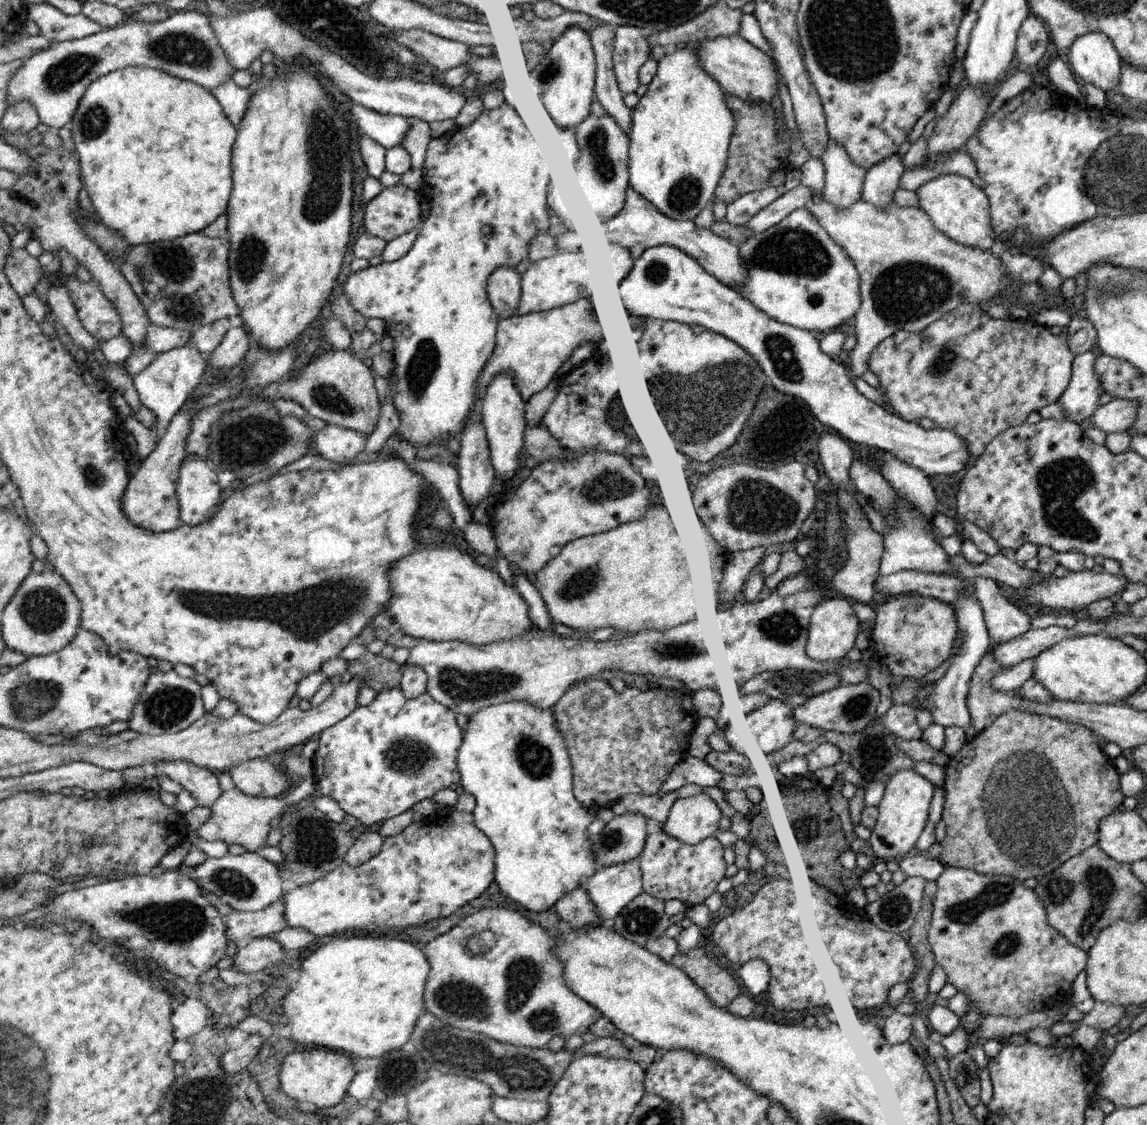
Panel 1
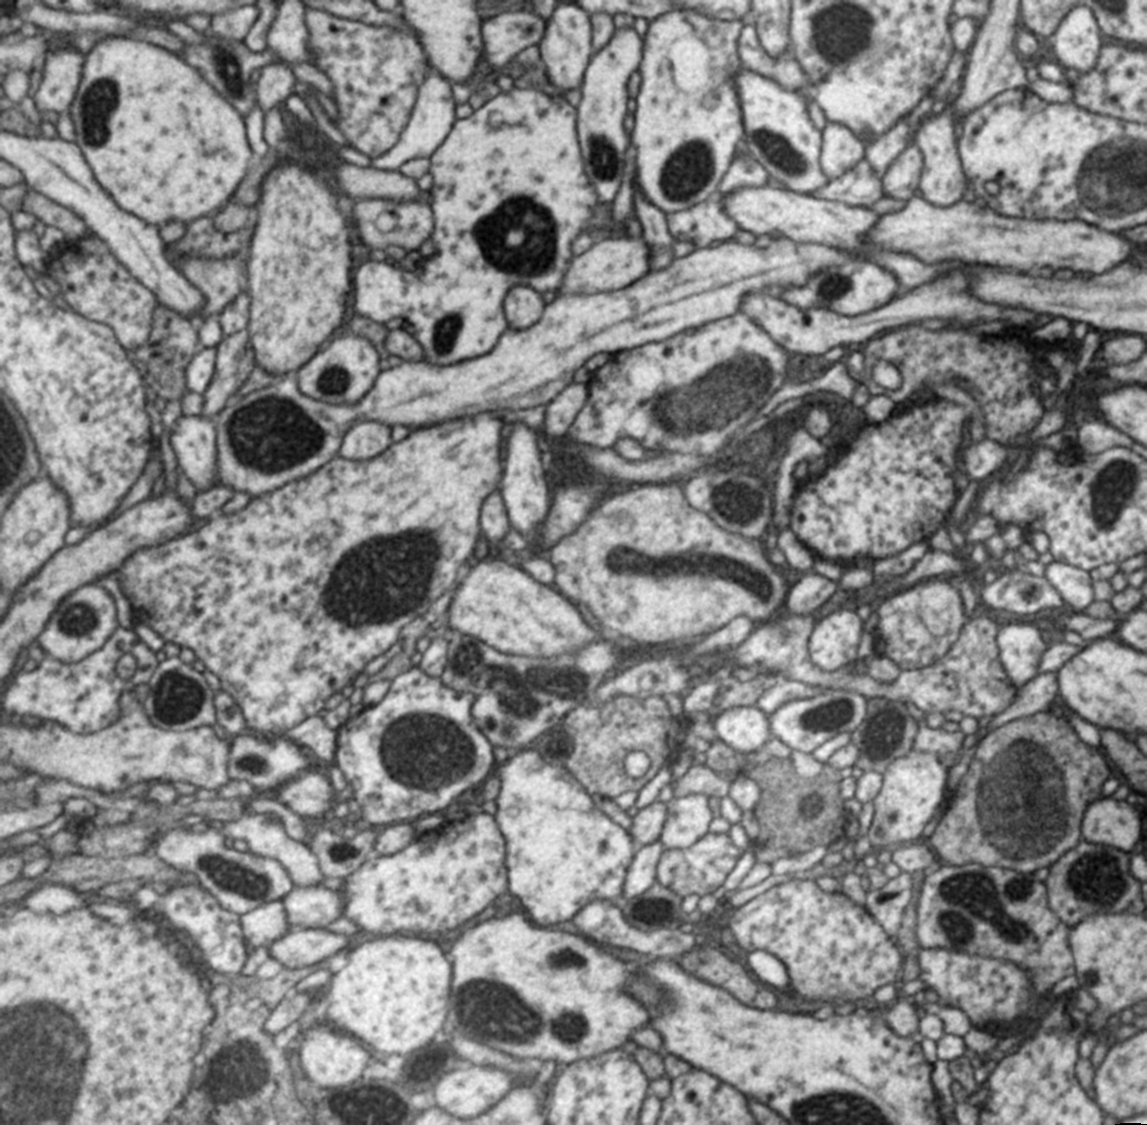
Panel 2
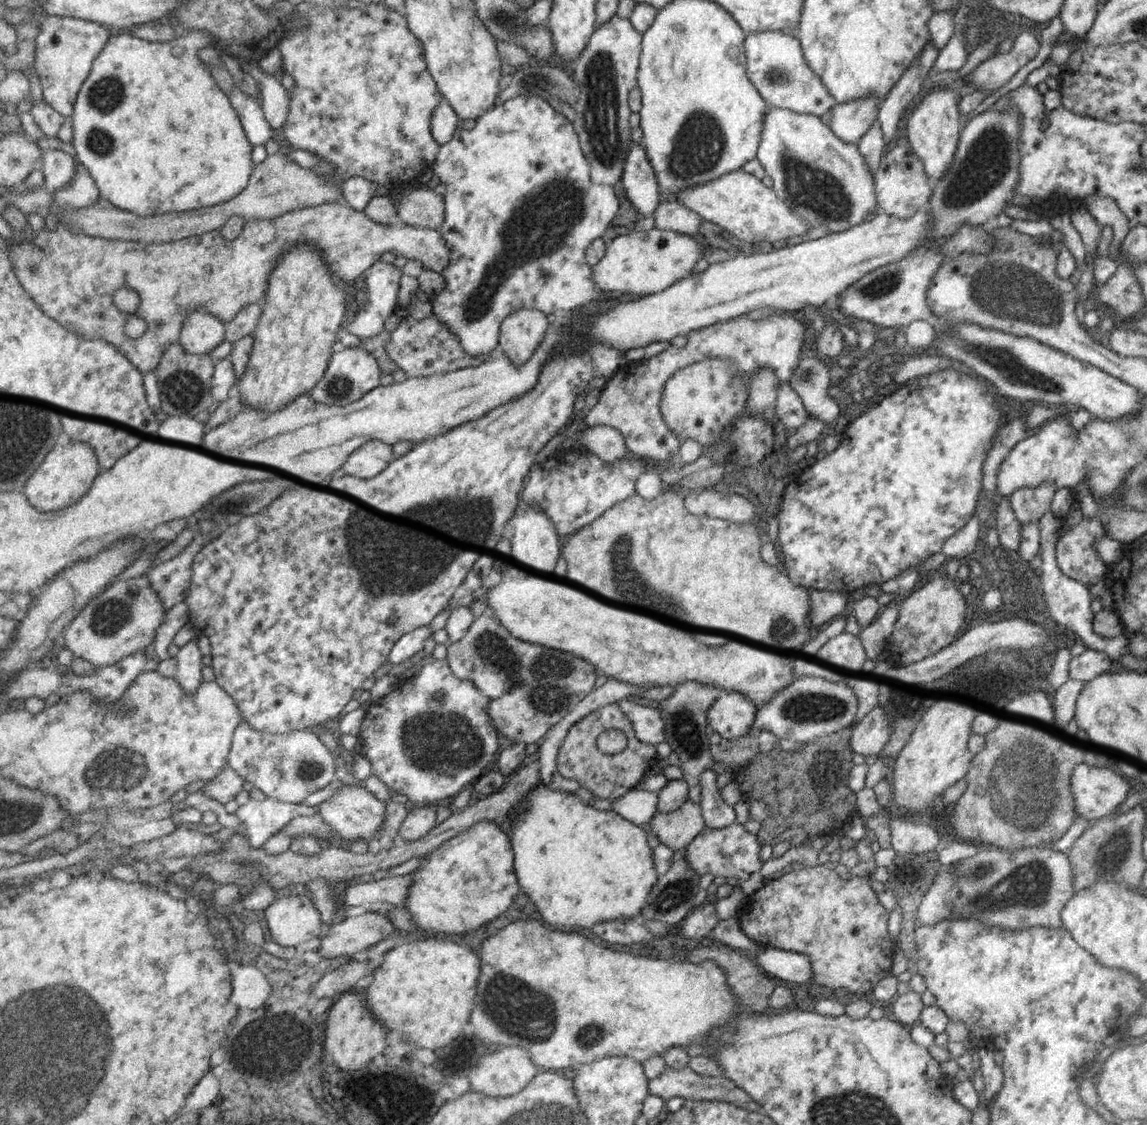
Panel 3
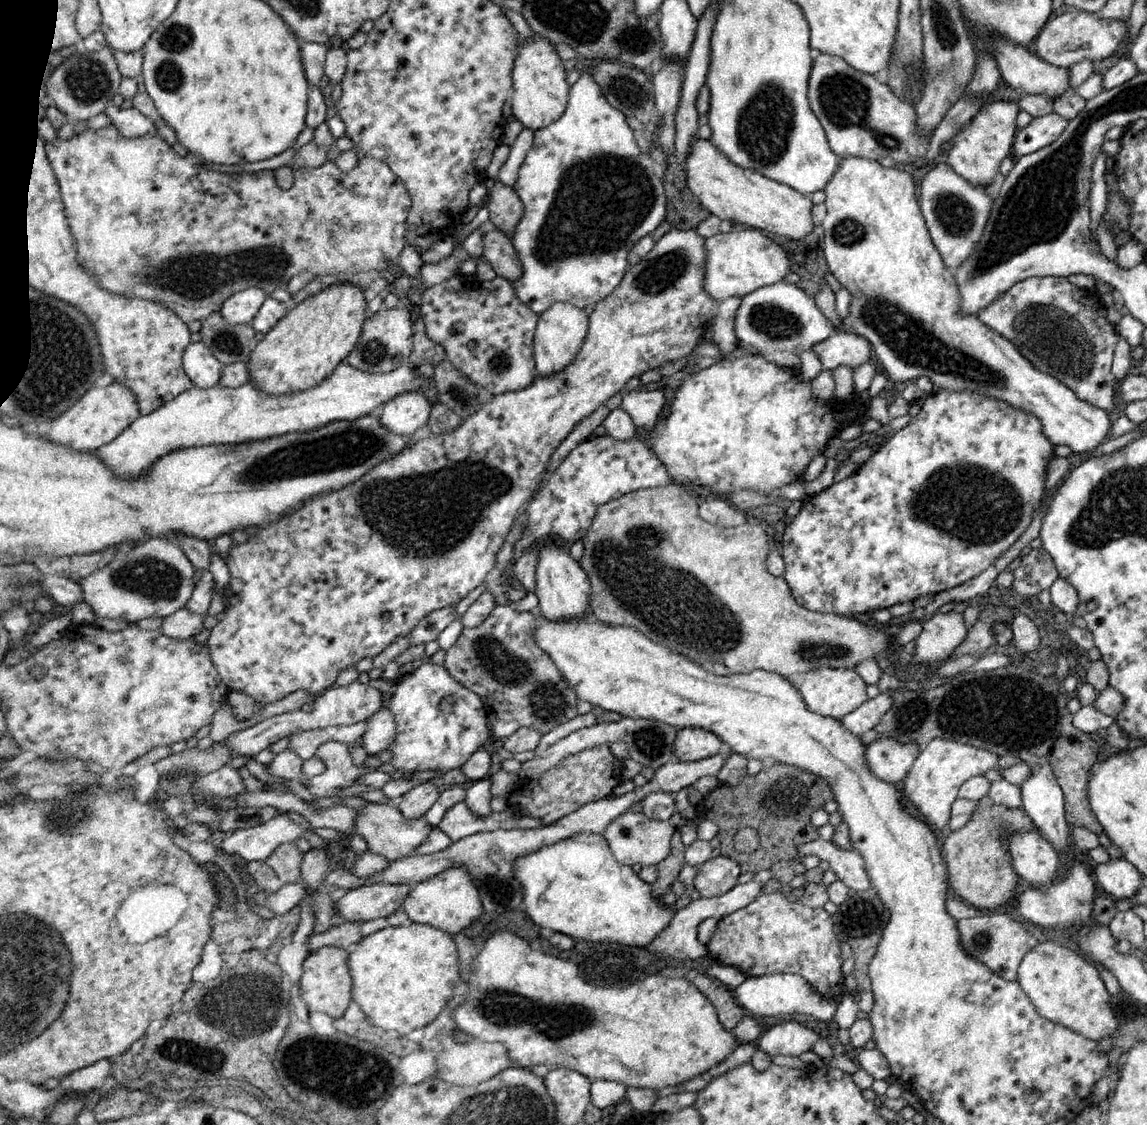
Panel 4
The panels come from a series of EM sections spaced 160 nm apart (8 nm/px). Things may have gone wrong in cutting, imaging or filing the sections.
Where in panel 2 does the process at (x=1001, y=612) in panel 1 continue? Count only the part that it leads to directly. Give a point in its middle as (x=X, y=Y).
(x=1021, y=648)

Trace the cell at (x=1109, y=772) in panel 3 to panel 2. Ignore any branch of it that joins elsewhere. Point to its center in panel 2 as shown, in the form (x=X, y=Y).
(x=1108, y=822)

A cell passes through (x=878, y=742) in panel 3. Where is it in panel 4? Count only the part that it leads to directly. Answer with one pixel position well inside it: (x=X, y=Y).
(x=892, y=761)

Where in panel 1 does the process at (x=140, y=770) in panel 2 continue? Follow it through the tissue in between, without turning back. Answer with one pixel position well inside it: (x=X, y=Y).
(x=203, y=784)

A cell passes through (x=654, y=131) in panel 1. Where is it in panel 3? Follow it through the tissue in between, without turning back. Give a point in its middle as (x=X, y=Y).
(x=701, y=118)

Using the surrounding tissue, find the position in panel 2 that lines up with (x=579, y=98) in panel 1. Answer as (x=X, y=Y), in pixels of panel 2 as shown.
(x=568, y=102)

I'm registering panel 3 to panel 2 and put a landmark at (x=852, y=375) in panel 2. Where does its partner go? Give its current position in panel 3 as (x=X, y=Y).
(x=850, y=381)

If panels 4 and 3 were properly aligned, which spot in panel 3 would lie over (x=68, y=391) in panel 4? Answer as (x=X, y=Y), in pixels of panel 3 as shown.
(x=55, y=439)

